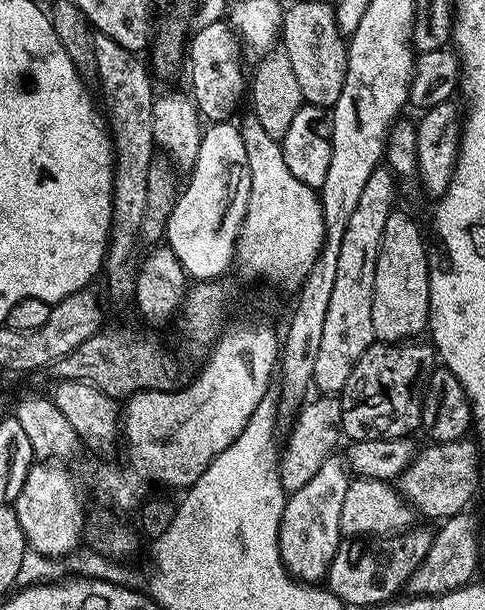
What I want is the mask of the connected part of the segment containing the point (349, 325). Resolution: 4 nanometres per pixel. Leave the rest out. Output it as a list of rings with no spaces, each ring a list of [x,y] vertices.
[[[381,167],[375,169],[366,179],[366,188],[358,199],[358,207],[354,207],[354,215],[350,215],[350,223],[346,223],[346,233],[342,235],[342,247],[338,250],[338,276],[334,279],[334,291],[330,294],[330,307],[326,307],[326,323],[322,323],[322,341],[316,345],[314,359],[314,375],[312,385],[321,394],[339,395],[346,387],[346,379],[350,379],[350,371],[354,371],[356,361],[376,341],[374,335],[374,319],[370,315],[370,307],[374,299],[374,271],[378,263],[378,251],[382,243],[382,231],[386,227],[386,219],[394,211],[392,205],[396,201],[397,178],[391,169]]]

